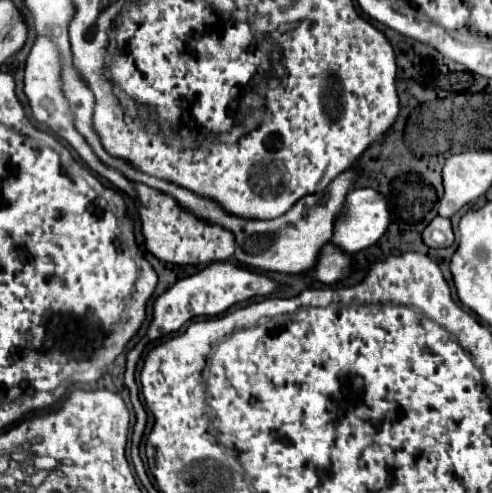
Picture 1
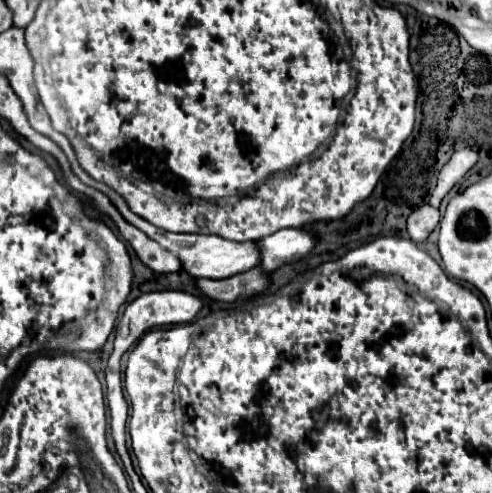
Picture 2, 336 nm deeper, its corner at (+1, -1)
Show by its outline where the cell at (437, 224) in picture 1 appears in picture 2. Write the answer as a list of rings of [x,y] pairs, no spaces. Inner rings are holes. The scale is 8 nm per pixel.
[[[430,205],[416,207],[408,217],[408,235],[410,235],[410,239],[414,243],[424,241],[434,231],[438,221],[440,221],[438,209],[434,209]]]

